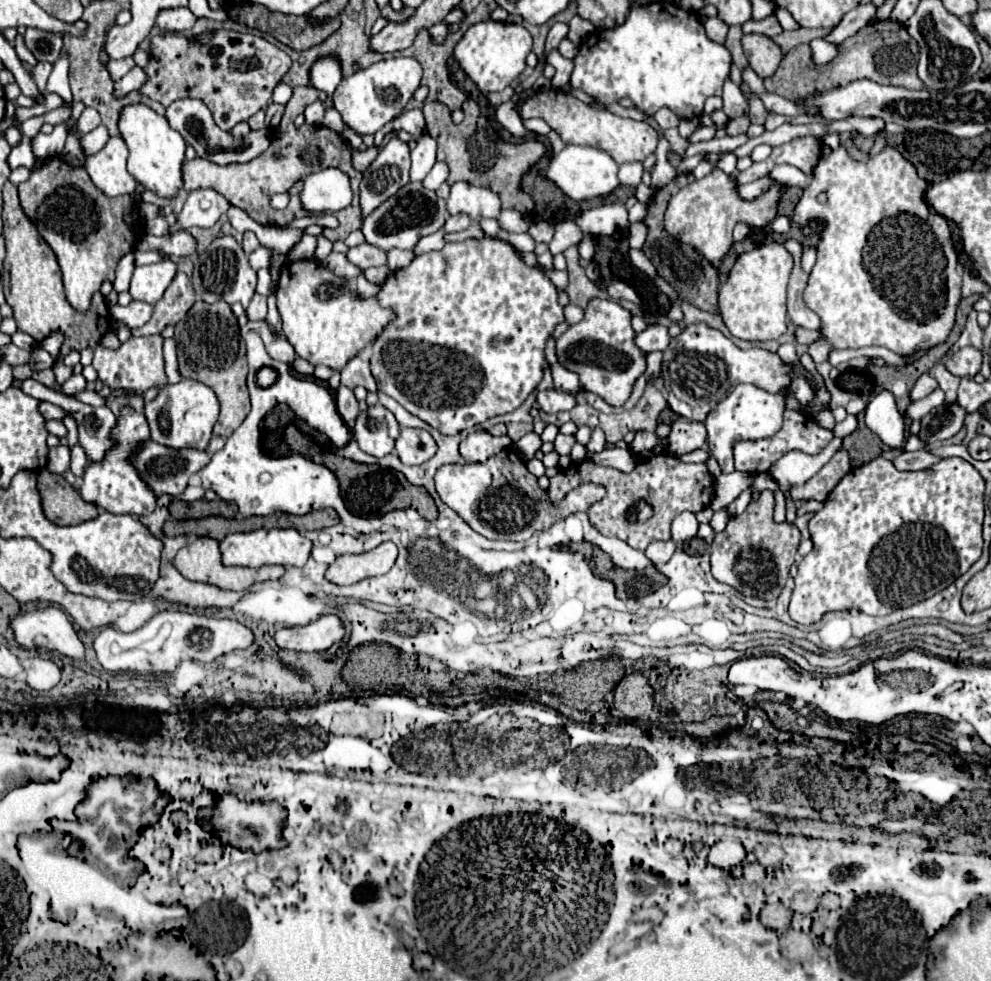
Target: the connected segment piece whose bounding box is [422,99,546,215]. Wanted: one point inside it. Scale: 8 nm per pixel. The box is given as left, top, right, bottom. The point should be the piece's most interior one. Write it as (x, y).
(468, 149)

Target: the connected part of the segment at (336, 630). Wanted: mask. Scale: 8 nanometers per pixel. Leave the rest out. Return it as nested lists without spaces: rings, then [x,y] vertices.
[[[324,615],[304,627],[288,627],[280,629],[274,639],[282,649],[294,649],[294,651],[326,651],[334,643],[342,641],[346,635],[344,623],[336,615]]]

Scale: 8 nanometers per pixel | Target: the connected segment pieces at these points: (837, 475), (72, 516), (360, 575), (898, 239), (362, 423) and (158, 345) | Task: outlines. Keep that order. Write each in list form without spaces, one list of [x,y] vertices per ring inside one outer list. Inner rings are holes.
[[[840,449],[812,479],[808,479],[804,485],[798,485],[790,491],[792,501],[810,501],[810,499],[824,501],[828,497],[828,493],[838,485],[838,481],[848,471],[850,471],[848,453]]]
[[[44,469],[38,475],[38,491],[42,497],[44,515],[50,523],[78,525],[98,515],[98,509],[80,499],[80,493],[64,479],[64,475],[48,473]]]
[[[384,541],[376,549],[360,555],[340,555],[326,571],[326,579],[336,585],[352,585],[368,577],[384,575],[396,561],[396,545]]]
[[[840,143],[840,147],[830,151],[828,155],[820,157],[820,161],[818,161],[818,165],[814,169],[814,177],[812,177],[810,185],[804,189],[804,195],[800,197],[800,201],[798,201],[798,205],[794,209],[794,215],[792,215],[792,221],[800,227],[802,233],[818,233],[820,235],[820,243],[816,247],[818,261],[816,261],[814,269],[812,269],[812,273],[810,273],[810,281],[808,281],[808,287],[804,291],[806,305],[816,315],[820,315],[820,319],[822,319],[820,331],[824,335],[824,341],[816,341],[816,343],[812,343],[808,347],[808,353],[814,359],[814,363],[826,361],[830,349],[858,349],[858,347],[878,345],[878,347],[886,347],[886,349],[890,349],[890,351],[894,351],[898,355],[910,355],[910,353],[918,351],[918,349],[934,347],[934,345],[946,341],[948,333],[954,327],[954,315],[956,315],[956,307],[960,303],[962,279],[960,279],[960,275],[956,271],[958,257],[956,257],[956,251],[954,251],[954,245],[952,245],[952,239],[950,239],[950,227],[948,227],[948,223],[946,223],[946,219],[942,215],[938,215],[938,213],[936,213],[936,217],[932,215],[930,207],[924,201],[926,187],[928,187],[928,183],[918,177],[916,167],[908,159],[904,159],[898,149],[888,147],[888,145],[880,153],[872,155],[868,161],[852,159],[850,153],[846,151],[844,143]]]
[[[374,405],[358,415],[354,431],[362,451],[374,457],[386,457],[394,451],[396,435],[400,435],[400,425],[388,409]]]
[[[148,335],[148,337],[130,337],[126,343],[122,343],[116,351],[96,347],[92,367],[98,371],[98,379],[112,391],[122,389],[128,391],[128,395],[142,397],[148,389],[156,387],[162,391],[168,385],[166,373],[164,373],[164,359],[162,359],[162,335]]]

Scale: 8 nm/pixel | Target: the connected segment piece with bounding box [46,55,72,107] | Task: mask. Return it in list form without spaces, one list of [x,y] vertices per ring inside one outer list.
[[[62,55],[62,57],[54,63],[54,69],[52,69],[52,73],[50,73],[46,91],[58,93],[58,95],[64,99],[64,103],[70,107],[70,103],[72,103],[72,93],[70,93],[70,85],[68,85],[68,57],[66,57],[66,55]]]

